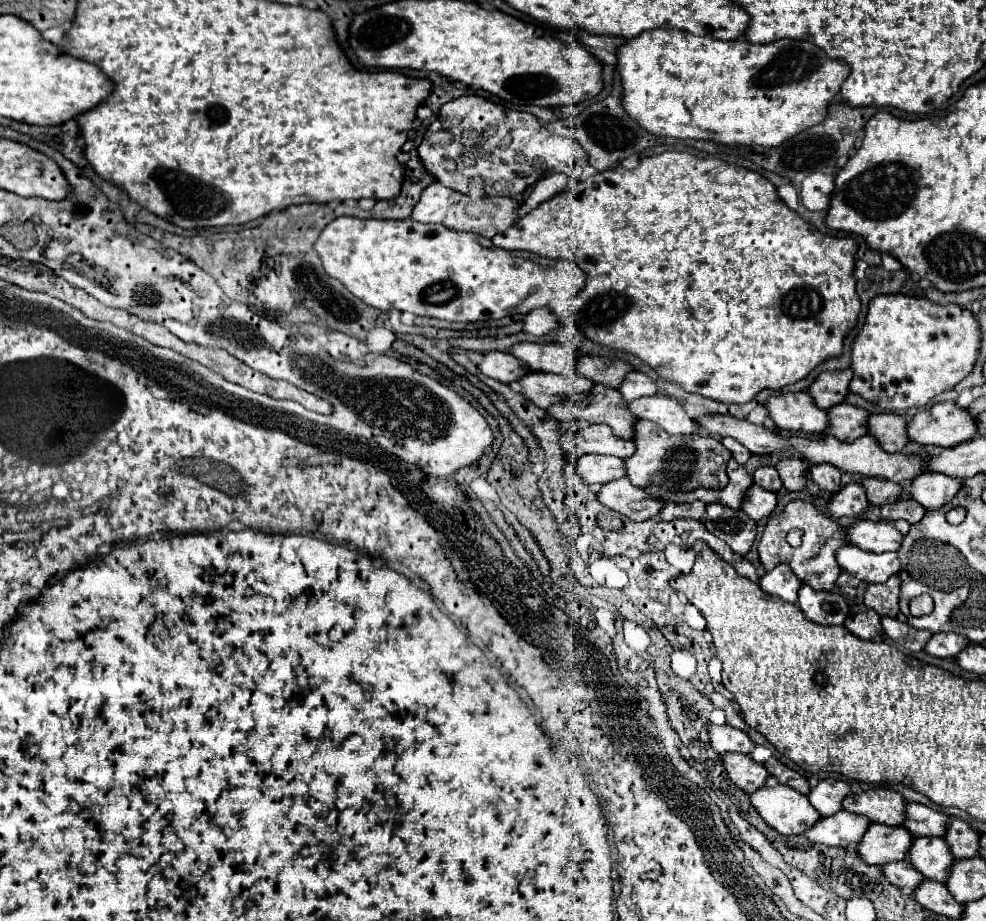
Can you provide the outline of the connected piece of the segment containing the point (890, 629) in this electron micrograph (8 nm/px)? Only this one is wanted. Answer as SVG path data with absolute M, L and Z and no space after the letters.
M881 618L881 626L883 626L883 634L891 642L895 642L897 646L905 650L913 650L913 652L919 652L921 646L931 636L927 630L913 630L913 626L903 624L897 618Z

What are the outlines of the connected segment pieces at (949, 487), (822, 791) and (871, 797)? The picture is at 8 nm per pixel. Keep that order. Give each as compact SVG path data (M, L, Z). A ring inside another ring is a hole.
M921 474L911 480L909 496L911 500L919 502L925 510L937 510L957 494L961 484L963 484L961 478L957 480L945 478L941 474Z
M829 776L811 788L807 798L821 816L829 816L829 814L835 814L837 810L841 810L841 800L847 794L849 794L849 782Z
M871 788L871 792L861 794L849 794L843 800L843 810L867 816L871 822L887 824L887 826L899 826L905 808L905 800L899 792L893 792L889 788Z

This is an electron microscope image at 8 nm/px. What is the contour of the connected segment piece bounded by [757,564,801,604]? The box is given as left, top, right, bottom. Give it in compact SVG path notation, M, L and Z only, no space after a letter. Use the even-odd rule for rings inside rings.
M781 564L773 572L767 572L765 576L761 576L757 584L767 594L777 596L791 604L797 600L797 590L801 588L801 580L797 580L797 576L789 570L787 564Z

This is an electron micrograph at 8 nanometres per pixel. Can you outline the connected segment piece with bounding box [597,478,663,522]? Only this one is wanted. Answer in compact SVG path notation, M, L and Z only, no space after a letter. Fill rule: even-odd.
M627 478L611 480L605 486L601 486L597 500L609 510L619 512L633 522L643 522L647 518L653 518L663 508L663 502L649 498L645 490L637 490Z

